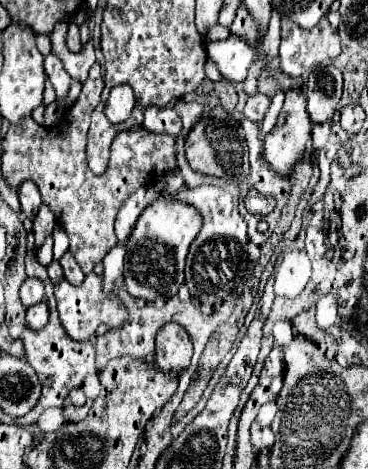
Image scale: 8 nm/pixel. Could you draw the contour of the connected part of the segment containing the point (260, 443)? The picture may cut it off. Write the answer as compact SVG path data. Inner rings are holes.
M255 422L251 426L251 438L253 438L253 446L255 450L263 450L263 448L271 448L273 446L273 432L271 428L261 428L259 422Z

